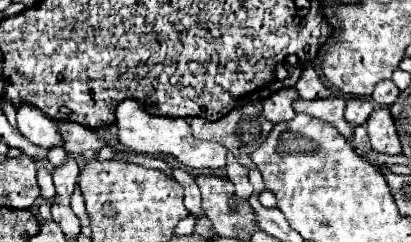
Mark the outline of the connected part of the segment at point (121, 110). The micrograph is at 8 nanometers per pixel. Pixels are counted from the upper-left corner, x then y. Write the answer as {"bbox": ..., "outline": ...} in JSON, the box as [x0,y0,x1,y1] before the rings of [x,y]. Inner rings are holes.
{"bbox":[116,100,226,168],"outline":[[[124,100],[116,106],[116,128],[118,140],[130,152],[140,154],[172,154],[182,166],[190,168],[224,168],[226,166],[226,148],[218,142],[206,142],[192,136],[188,120],[184,118],[166,118],[152,116],[144,110],[138,100]]]}

